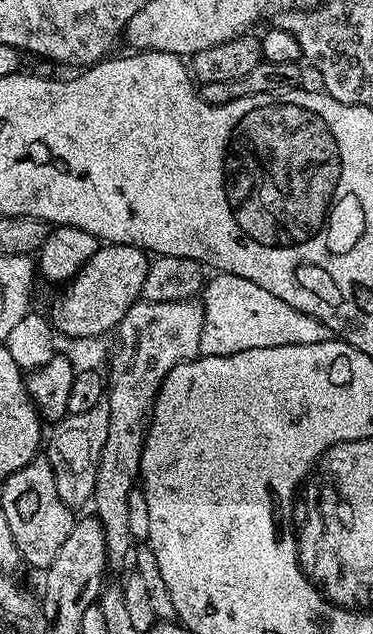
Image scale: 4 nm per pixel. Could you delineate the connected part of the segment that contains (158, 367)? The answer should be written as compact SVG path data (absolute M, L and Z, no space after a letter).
M139 299L124 314L118 323L116 335L118 345L110 356L110 376L105 377L106 391L104 402L108 406L108 438L104 442L104 454L100 454L100 470L96 470L96 490L92 501L93 515L104 526L104 542L106 543L106 559L109 567L127 566L135 547L136 539L128 528L128 496L136 489L142 470L142 451L146 441L146 430L150 413L154 411L154 399L162 389L162 379L184 360L195 359L200 353L200 334L204 324L204 310L197 299L177 300L176 302L152 302Z

